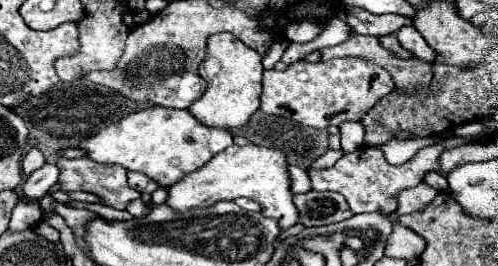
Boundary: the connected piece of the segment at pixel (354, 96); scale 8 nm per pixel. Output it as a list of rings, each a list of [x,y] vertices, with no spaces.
[[[332,58],[328,62],[296,62],[284,72],[266,70],[262,88],[260,100],[266,114],[292,118],[312,128],[330,128],[348,120],[360,122],[380,98],[394,90],[394,80],[388,70],[364,58]]]

